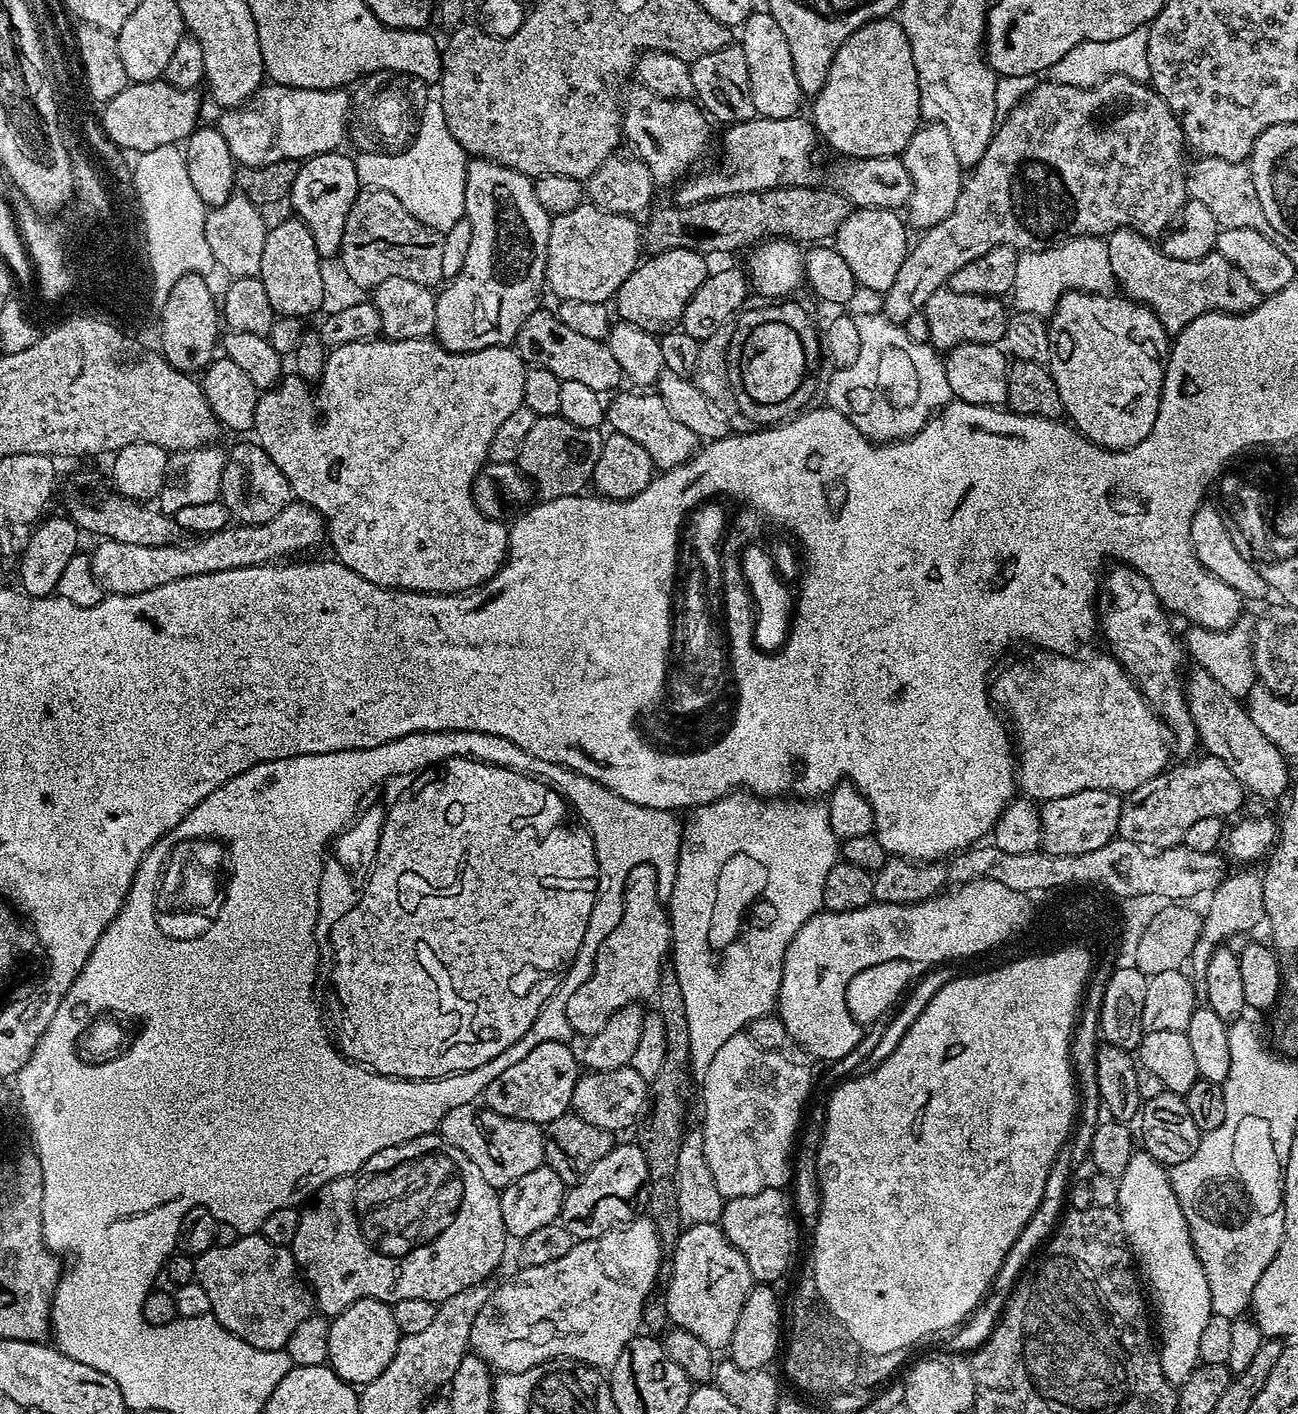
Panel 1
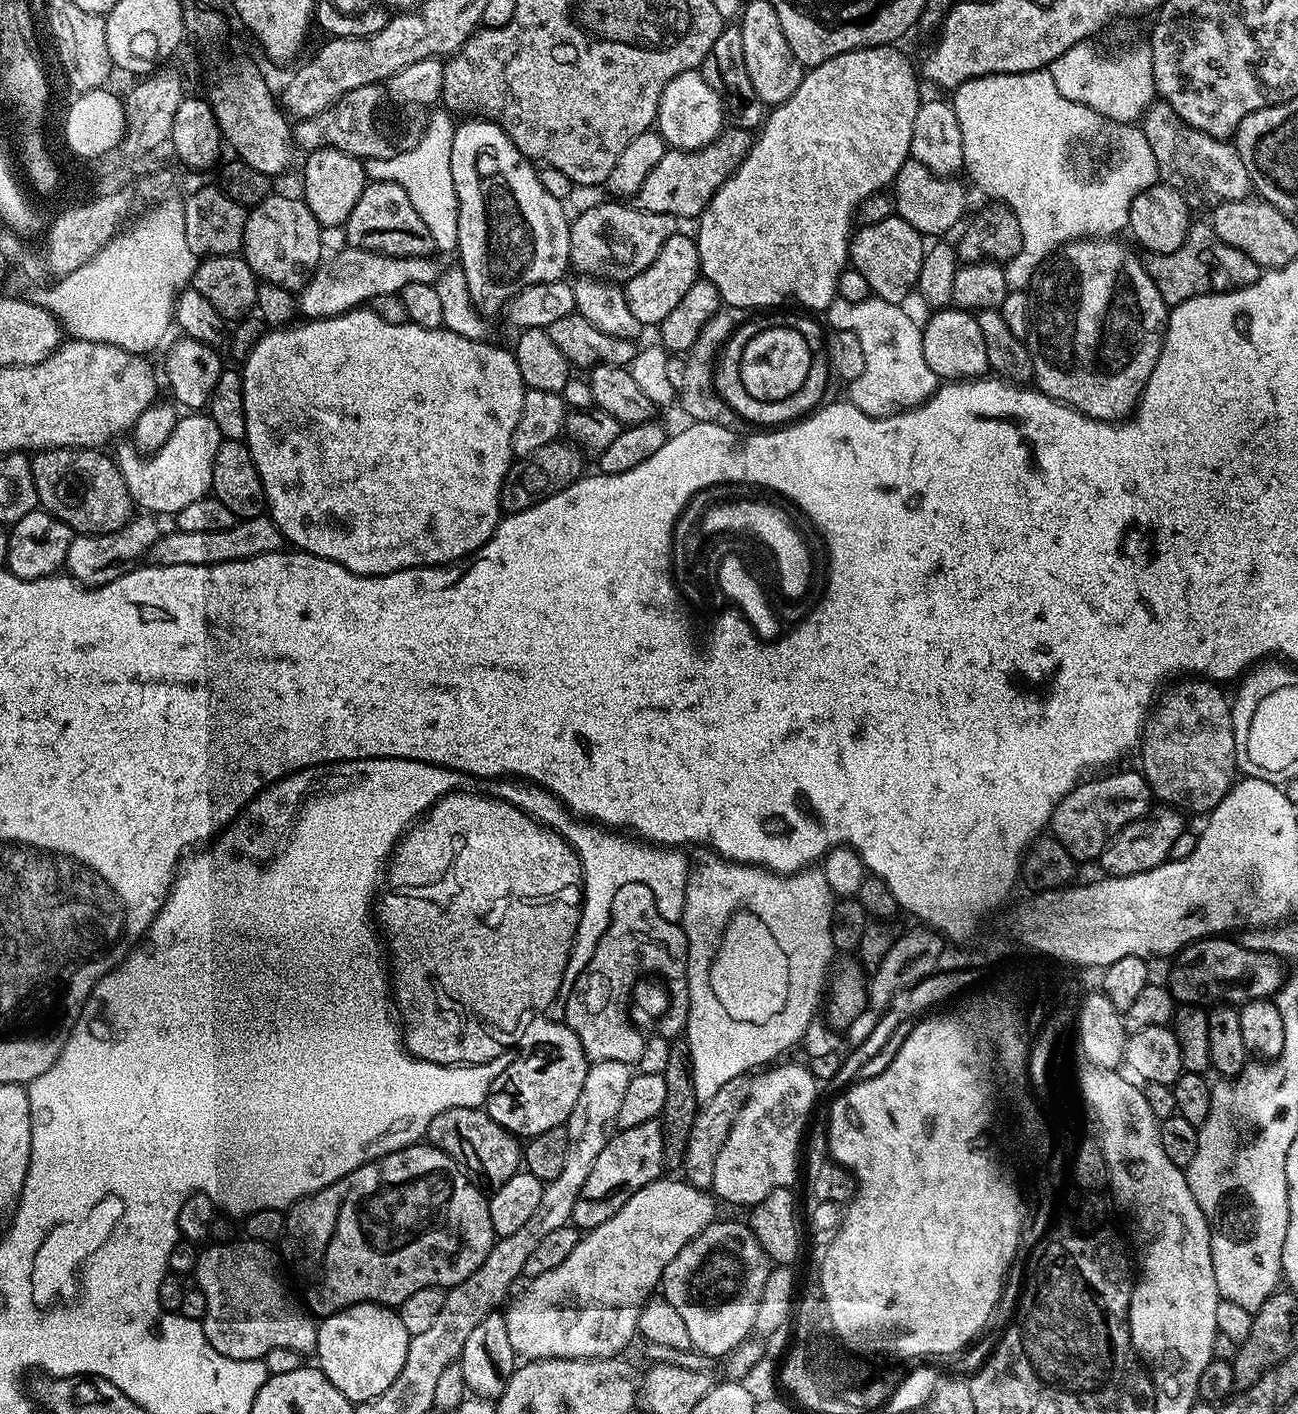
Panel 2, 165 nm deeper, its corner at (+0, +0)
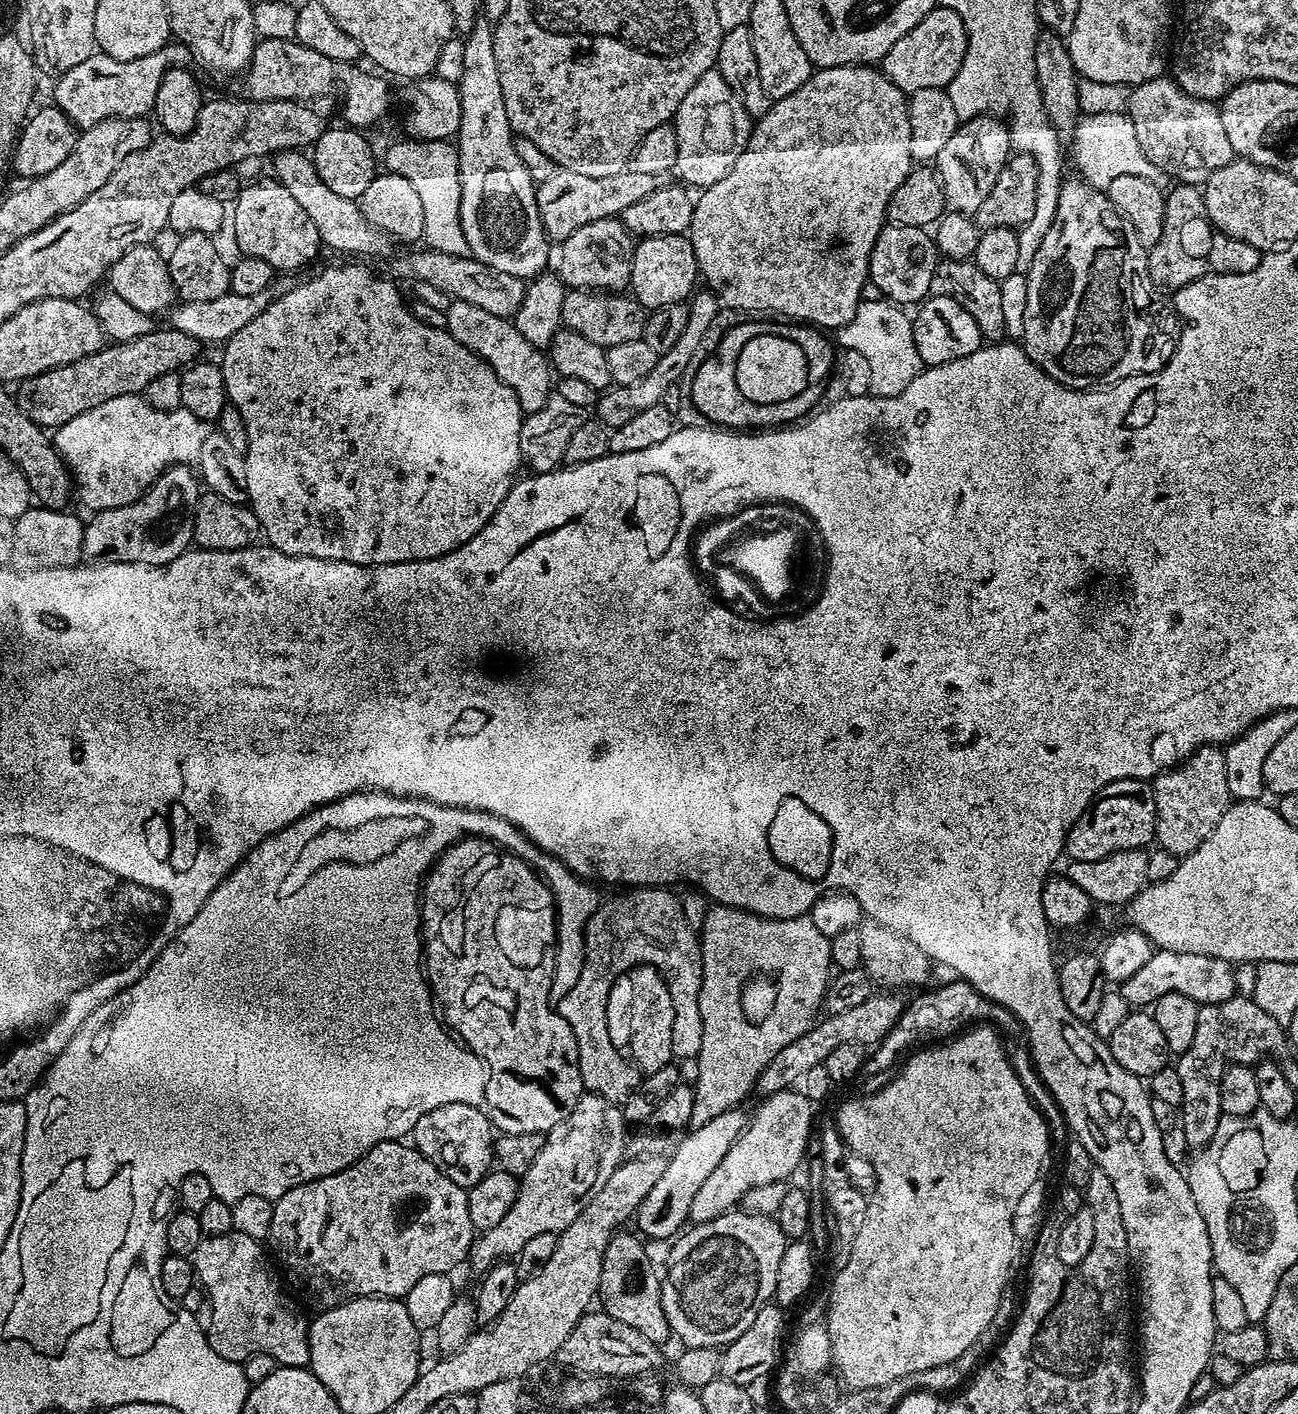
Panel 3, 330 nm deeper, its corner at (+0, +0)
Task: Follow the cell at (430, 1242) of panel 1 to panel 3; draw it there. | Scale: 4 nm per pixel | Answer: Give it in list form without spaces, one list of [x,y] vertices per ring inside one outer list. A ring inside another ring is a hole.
[[[387,1140],[378,1146],[374,1146],[358,1162],[354,1162],[346,1170],[338,1174],[323,1176],[317,1180],[306,1182],[302,1186],[294,1186],[294,1190],[286,1190],[282,1198],[275,1200],[272,1206],[272,1221],[270,1222],[270,1234],[267,1243],[270,1245],[270,1252],[273,1257],[280,1259],[284,1267],[283,1279],[292,1283],[291,1291],[301,1296],[308,1304],[313,1304],[316,1310],[332,1308],[336,1304],[342,1304],[346,1300],[354,1300],[357,1296],[382,1296],[385,1298],[403,1298],[418,1282],[418,1278],[426,1278],[426,1274],[448,1274],[453,1270],[455,1264],[460,1264],[469,1259],[474,1229],[470,1222],[470,1206],[468,1205],[468,1194],[465,1188],[450,1182],[434,1162],[430,1162],[424,1155],[416,1151],[415,1147],[409,1146],[400,1140]]]

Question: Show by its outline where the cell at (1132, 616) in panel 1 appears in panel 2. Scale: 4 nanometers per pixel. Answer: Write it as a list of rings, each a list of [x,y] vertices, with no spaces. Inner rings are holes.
[[[1184,678],[1177,684],[1180,685],[1177,686],[1176,692],[1165,691],[1159,697],[1154,711],[1144,721],[1142,739],[1138,745],[1138,753],[1140,752],[1141,758],[1144,759],[1142,775],[1152,789],[1153,797],[1161,805],[1171,806],[1185,813],[1207,814],[1218,806],[1218,802],[1222,802],[1222,798],[1232,789],[1238,776],[1232,706],[1229,697],[1224,697],[1213,681]]]

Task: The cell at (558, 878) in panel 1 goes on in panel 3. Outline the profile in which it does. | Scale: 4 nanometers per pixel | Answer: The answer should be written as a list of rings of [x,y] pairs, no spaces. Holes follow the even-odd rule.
[[[465,838],[457,840],[455,844],[449,844],[448,848],[439,860],[432,865],[422,885],[422,907],[420,910],[420,922],[422,925],[422,964],[426,969],[428,987],[432,993],[432,999],[442,1017],[443,1023],[449,1032],[479,1060],[487,1064],[496,1064],[500,1056],[504,1056],[504,1048],[512,1048],[512,1044],[504,1044],[504,1040],[512,1040],[516,1023],[516,994],[522,996],[522,992],[528,988],[528,984],[512,984],[508,980],[508,966],[520,962],[530,964],[530,968],[536,964],[540,970],[540,976],[554,978],[556,973],[556,898],[552,895],[548,883],[538,875],[534,869],[522,858],[518,858],[512,852],[496,847],[490,840],[483,838]]]

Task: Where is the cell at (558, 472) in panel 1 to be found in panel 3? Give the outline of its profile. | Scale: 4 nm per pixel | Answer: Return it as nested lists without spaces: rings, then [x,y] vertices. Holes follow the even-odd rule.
[[[697,291],[695,295],[687,301],[688,318],[686,320],[686,330],[682,334],[682,338],[678,338],[678,342],[669,352],[659,353],[654,370],[650,370],[650,374],[646,374],[646,378],[642,378],[641,381],[630,382],[630,386],[618,384],[609,387],[607,391],[597,399],[594,416],[605,428],[611,430],[618,426],[623,426],[625,422],[630,422],[630,418],[634,418],[634,414],[639,414],[642,410],[661,403],[663,394],[670,386],[680,384],[681,381],[683,381],[684,371],[686,371],[686,376],[689,369],[693,367],[694,361],[700,352],[702,338],[706,334],[708,327],[714,322],[716,315],[720,313],[722,307],[721,301],[717,299],[711,291],[703,291],[704,292]]]

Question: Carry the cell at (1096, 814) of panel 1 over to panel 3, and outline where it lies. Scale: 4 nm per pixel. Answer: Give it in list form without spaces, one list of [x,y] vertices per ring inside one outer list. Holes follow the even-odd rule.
[[[1143,780],[1110,782],[1092,799],[1092,805],[1068,832],[1067,859],[1098,862],[1122,850],[1147,849],[1156,839],[1156,821],[1156,803],[1151,783]]]

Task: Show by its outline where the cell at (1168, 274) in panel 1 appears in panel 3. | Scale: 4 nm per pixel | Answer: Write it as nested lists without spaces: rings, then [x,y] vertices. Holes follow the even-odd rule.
[[[1177,183],[1175,187],[1167,193],[1164,201],[1166,214],[1164,215],[1162,238],[1158,238],[1158,242],[1153,248],[1147,249],[1148,276],[1152,280],[1152,285],[1161,293],[1174,294],[1182,286],[1190,286],[1190,282],[1194,282],[1203,276],[1250,274],[1250,270],[1254,270],[1254,266],[1260,264],[1262,253],[1254,246],[1250,246],[1250,242],[1242,242],[1238,238],[1230,238],[1225,232],[1220,232],[1208,221],[1204,193],[1197,185]]]

